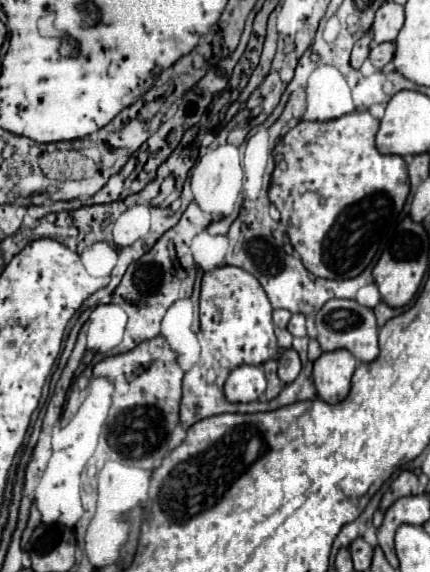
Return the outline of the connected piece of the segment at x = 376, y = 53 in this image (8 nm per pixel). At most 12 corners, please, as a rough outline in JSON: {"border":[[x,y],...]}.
{"border":[[393,42],[373,44],[369,60],[377,70],[393,60]]}

